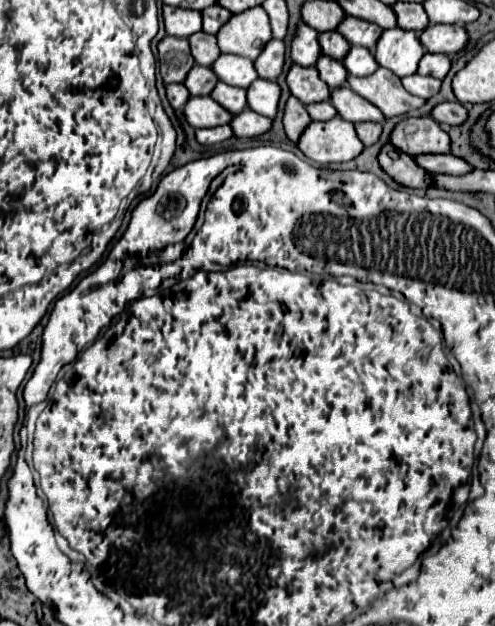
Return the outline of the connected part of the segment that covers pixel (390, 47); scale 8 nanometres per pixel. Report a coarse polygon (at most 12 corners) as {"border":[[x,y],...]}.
{"border":[[385,30],[375,60],[411,76],[427,50],[411,30]]}

